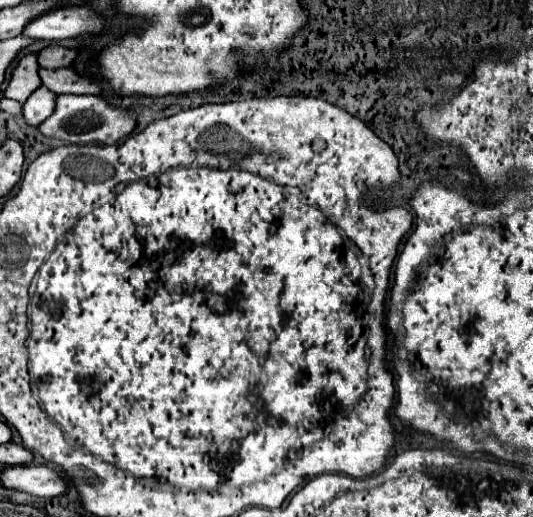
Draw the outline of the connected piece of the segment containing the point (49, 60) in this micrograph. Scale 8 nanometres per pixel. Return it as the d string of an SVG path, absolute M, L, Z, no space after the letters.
M50 45L44 47L38 53L38 63L44 69L58 69L58 67L70 67L72 61L76 59L76 51L60 47L60 45Z

